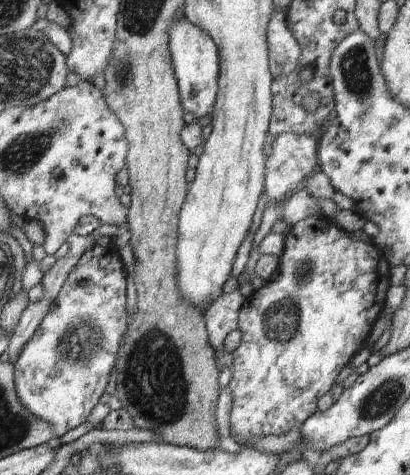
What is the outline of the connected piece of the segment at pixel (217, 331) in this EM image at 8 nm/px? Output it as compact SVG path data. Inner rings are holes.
M239 289L223 294L202 314L206 324L209 344L215 351L224 349L225 337L238 329L238 316L245 299Z

